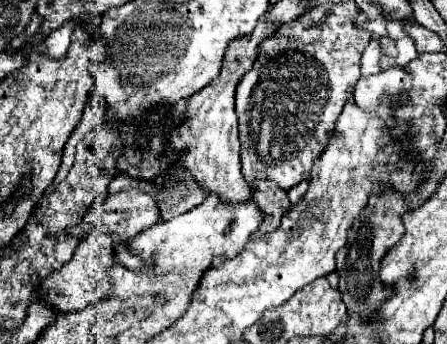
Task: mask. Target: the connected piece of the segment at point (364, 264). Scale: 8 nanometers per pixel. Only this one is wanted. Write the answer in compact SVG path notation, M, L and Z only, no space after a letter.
M427 183L419 185L417 191L407 193L407 195L397 193L395 189L385 185L381 195L371 195L367 207L363 209L363 215L359 215L359 219L355 219L355 225L351 225L347 243L335 257L337 275L339 275L337 289L341 293L341 299L347 307L347 311L351 311L351 315L371 315L371 311L375 311L375 307L379 307L379 303L383 303L383 299L387 299L387 287L383 287L383 283L379 283L379 263L381 263L383 255L403 235L401 215L405 213L405 209L409 209L411 205L419 205L423 199L427 199L425 185Z

